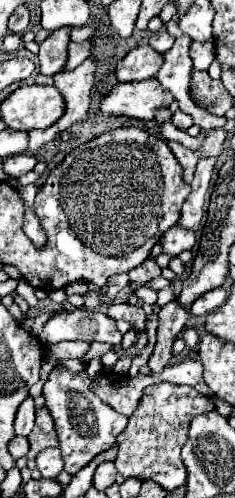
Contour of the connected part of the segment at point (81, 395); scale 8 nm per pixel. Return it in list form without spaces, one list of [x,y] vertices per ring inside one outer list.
[[[56,365],[44,383],[42,395],[46,399],[46,407],[48,407],[50,415],[54,417],[60,451],[62,451],[62,459],[64,459],[64,469],[70,475],[78,473],[98,453],[106,451],[116,441],[118,433],[122,433],[122,429],[126,427],[126,421],[128,421],[128,417],[120,415],[108,403],[104,403],[100,397],[96,397],[94,389],[92,389],[94,383],[96,381],[86,371],[74,375],[64,365]]]

